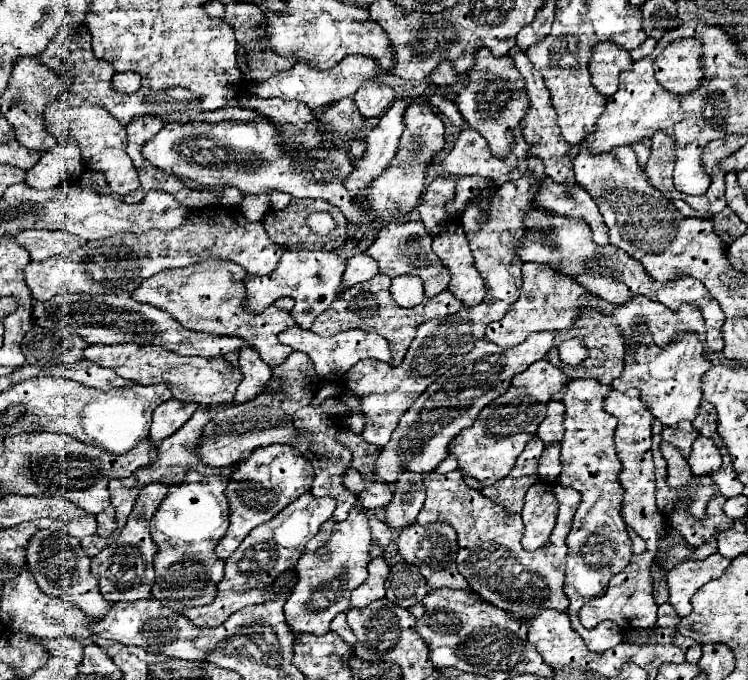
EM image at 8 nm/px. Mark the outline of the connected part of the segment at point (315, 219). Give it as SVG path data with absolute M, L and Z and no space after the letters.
M316 212L316 214L310 214L310 216L308 216L308 226L312 228L314 234L326 236L326 234L330 234L330 232L334 230L336 220L334 220L332 214L328 214L328 212Z

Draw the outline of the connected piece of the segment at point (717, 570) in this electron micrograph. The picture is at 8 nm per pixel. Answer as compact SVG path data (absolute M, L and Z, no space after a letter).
M718 552L708 556L700 562L684 562L668 572L666 584L668 584L668 604L676 610L680 618L688 616L692 612L692 596L698 588L702 588L706 582L720 578L724 570L728 568L728 558L720 556Z

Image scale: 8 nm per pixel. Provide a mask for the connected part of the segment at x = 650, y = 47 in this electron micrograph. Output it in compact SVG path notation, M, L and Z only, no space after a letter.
M648 37L644 43L642 43L638 48L632 50L630 55L634 61L644 58L652 54L657 44L657 40Z

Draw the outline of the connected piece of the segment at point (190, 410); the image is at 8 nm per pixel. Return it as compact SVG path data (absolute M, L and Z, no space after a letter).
M170 398L164 404L160 404L152 414L148 442L160 442L160 440L172 436L178 428L182 428L184 422L188 422L192 418L196 408L198 406L194 402L186 404L186 402L180 402L176 398Z

